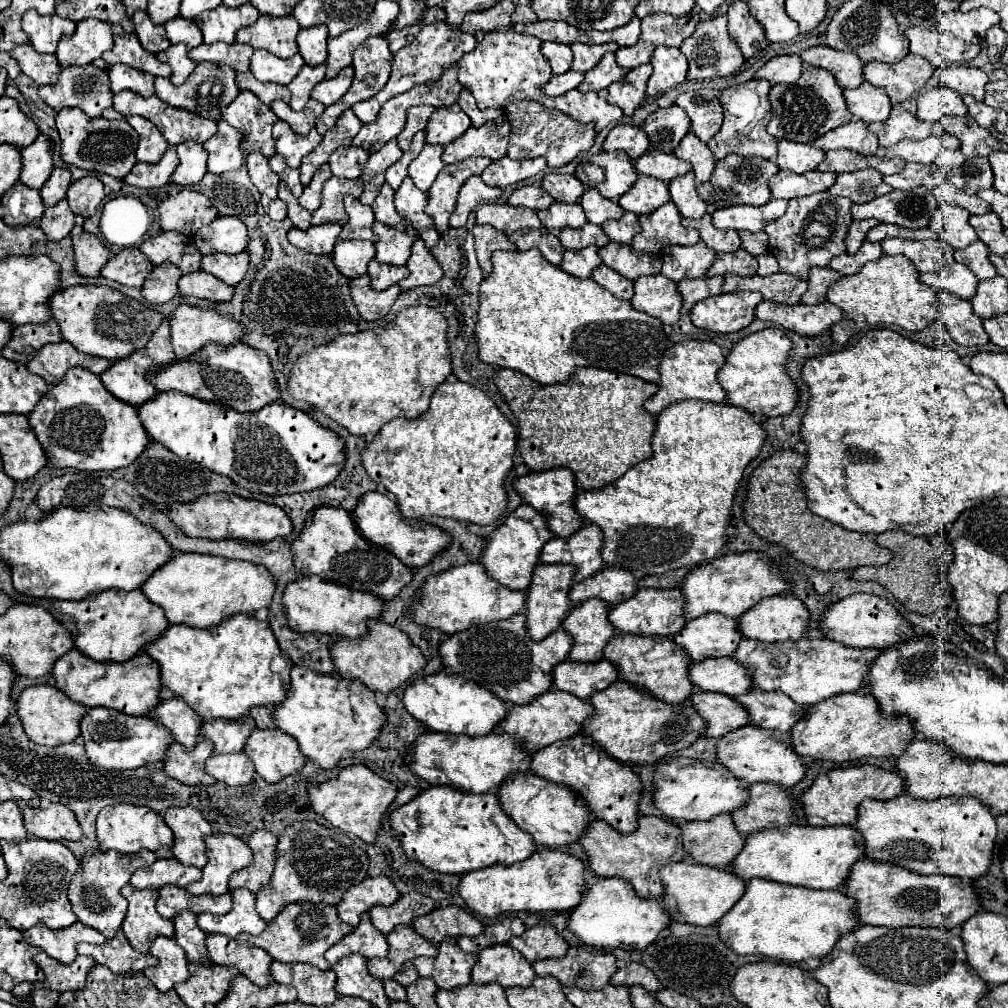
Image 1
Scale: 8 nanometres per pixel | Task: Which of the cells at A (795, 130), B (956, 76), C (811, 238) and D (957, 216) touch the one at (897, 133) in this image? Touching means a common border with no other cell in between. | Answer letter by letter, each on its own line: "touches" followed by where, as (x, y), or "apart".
A: apart
B: apart
C: apart
D: apart

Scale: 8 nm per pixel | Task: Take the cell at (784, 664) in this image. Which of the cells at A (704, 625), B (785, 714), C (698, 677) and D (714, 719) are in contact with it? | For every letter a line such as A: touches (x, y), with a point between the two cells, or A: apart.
A: touches (737, 647)
B: touches (784, 693)
C: touches (745, 670)
D: apart

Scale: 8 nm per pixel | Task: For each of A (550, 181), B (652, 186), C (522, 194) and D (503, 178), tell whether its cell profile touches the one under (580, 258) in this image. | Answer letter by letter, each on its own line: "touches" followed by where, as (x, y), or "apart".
A: apart
B: apart
C: apart
D: apart

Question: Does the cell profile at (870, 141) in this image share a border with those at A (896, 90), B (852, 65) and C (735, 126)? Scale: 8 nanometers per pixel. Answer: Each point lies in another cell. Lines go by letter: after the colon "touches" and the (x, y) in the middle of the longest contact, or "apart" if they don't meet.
A: apart
B: apart
C: apart

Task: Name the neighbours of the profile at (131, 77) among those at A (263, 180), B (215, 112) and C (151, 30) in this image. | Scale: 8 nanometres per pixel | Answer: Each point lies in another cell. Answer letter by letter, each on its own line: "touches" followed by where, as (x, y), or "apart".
A: apart
B: touches (153, 85)
C: apart

